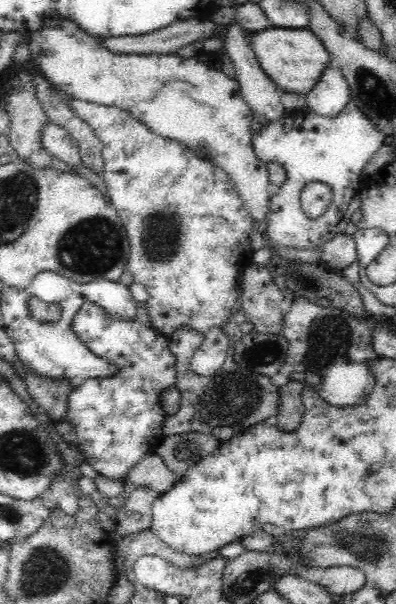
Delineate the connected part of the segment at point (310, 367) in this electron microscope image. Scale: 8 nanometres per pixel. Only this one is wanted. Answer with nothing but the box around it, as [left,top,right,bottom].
[283,298,379,393]

